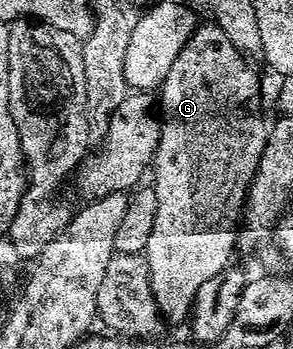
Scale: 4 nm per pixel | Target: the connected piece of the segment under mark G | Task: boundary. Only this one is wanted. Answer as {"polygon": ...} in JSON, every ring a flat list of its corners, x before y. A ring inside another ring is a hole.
{"polygon":[[212,23,198,24,193,38,171,63,167,79,159,90,159,120,161,134,151,164,151,187,155,191,155,227,147,238,143,256,151,271,151,291,162,318,173,325,188,322,193,311,193,297,215,275,230,268,235,254,239,218,245,208,245,193,249,190,255,167,263,155,266,122,261,122,248,105,257,97,257,73,249,69,250,62,227,39,227,35]]}

